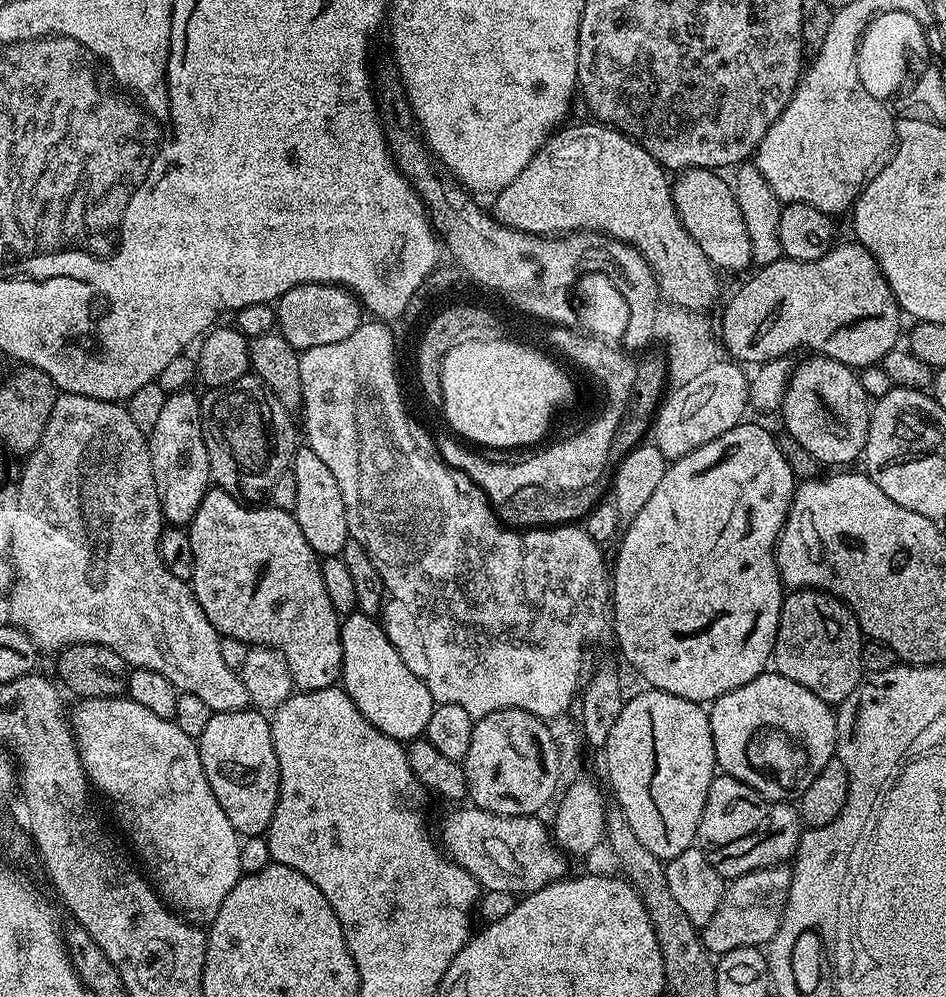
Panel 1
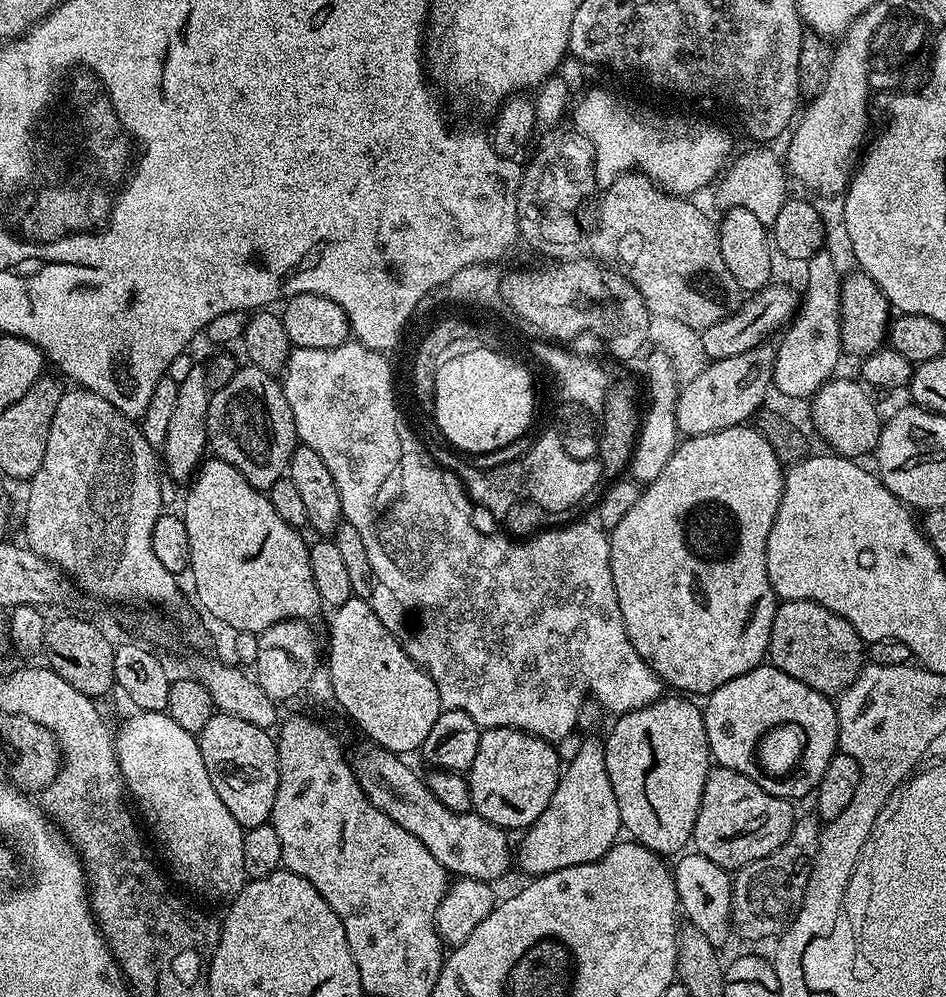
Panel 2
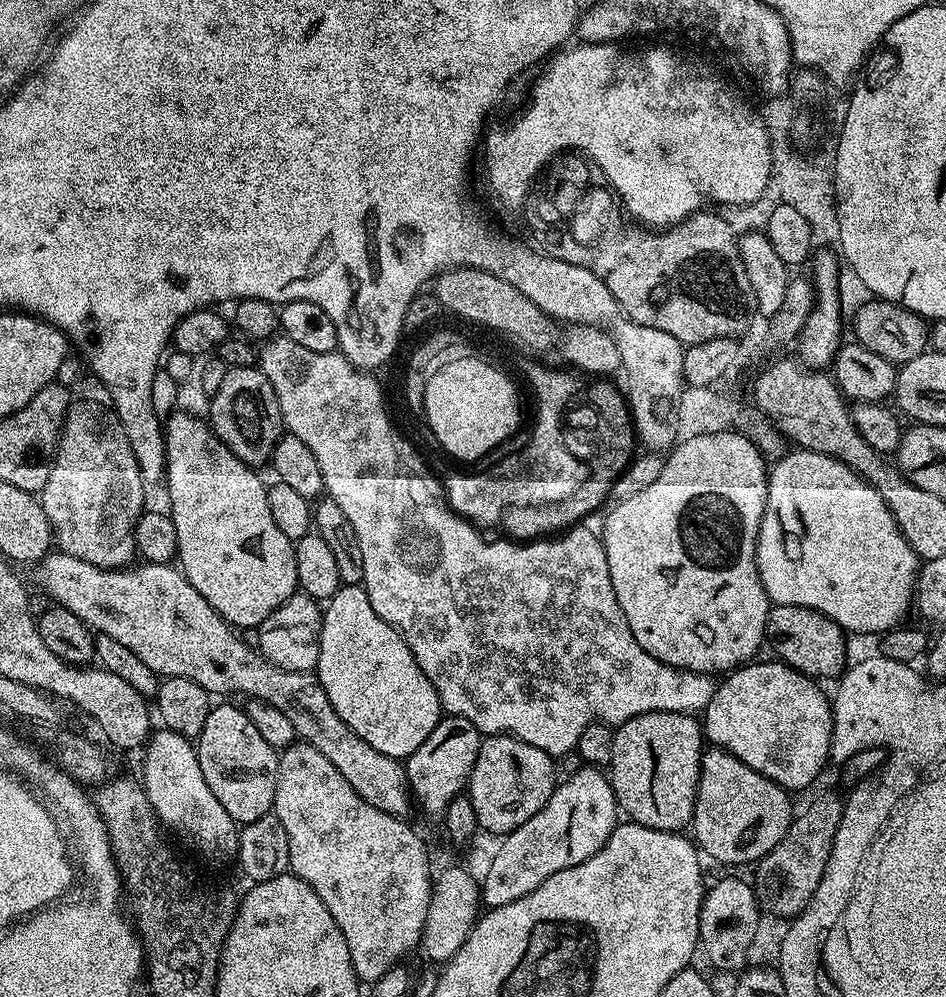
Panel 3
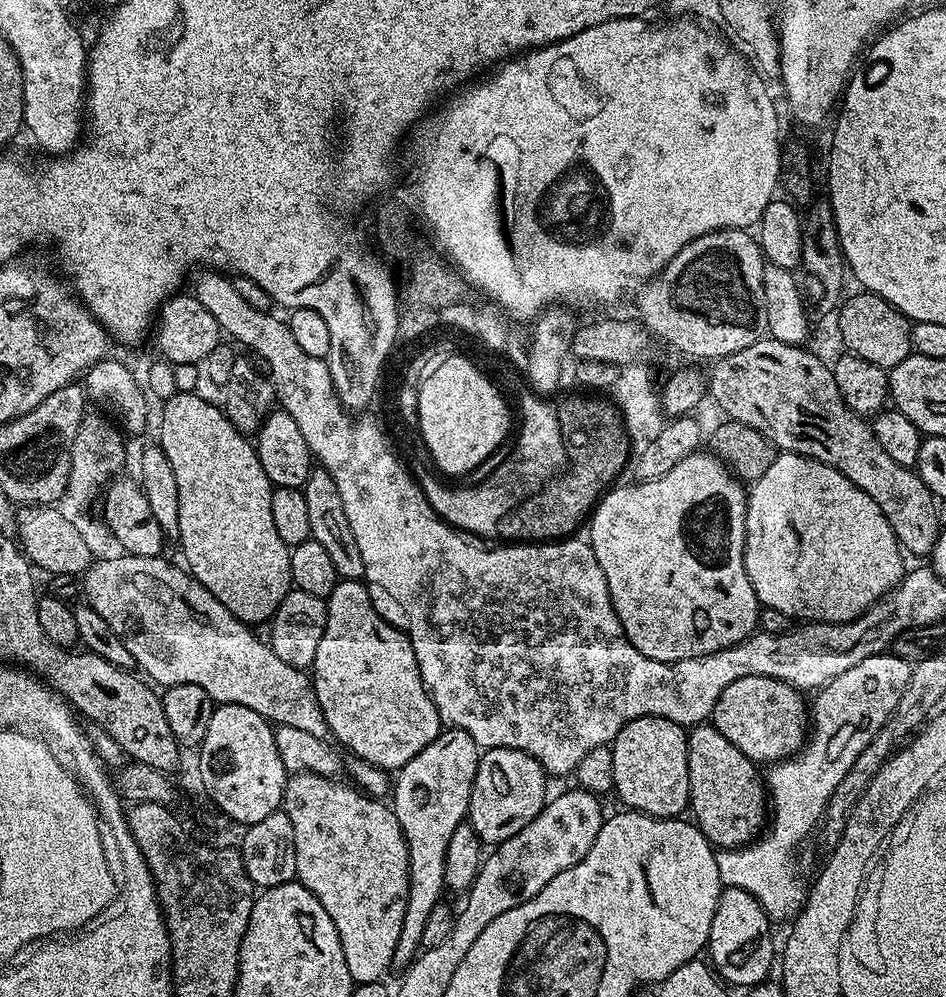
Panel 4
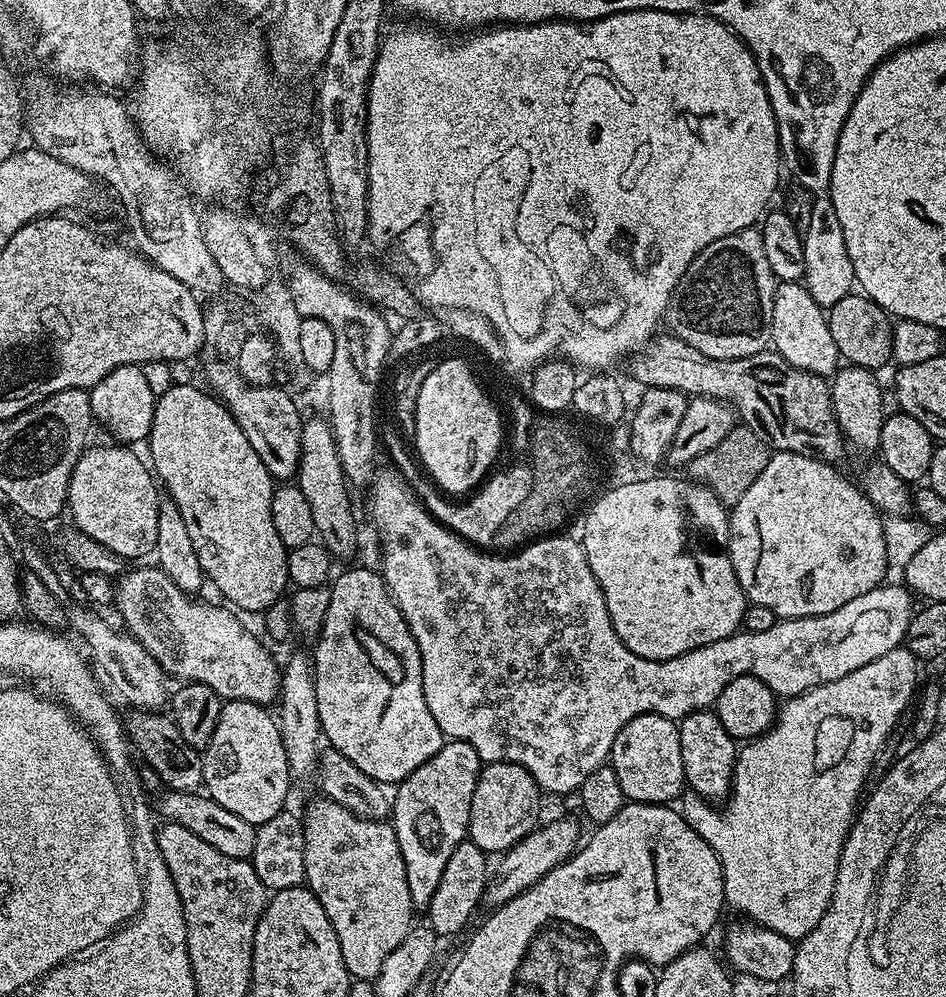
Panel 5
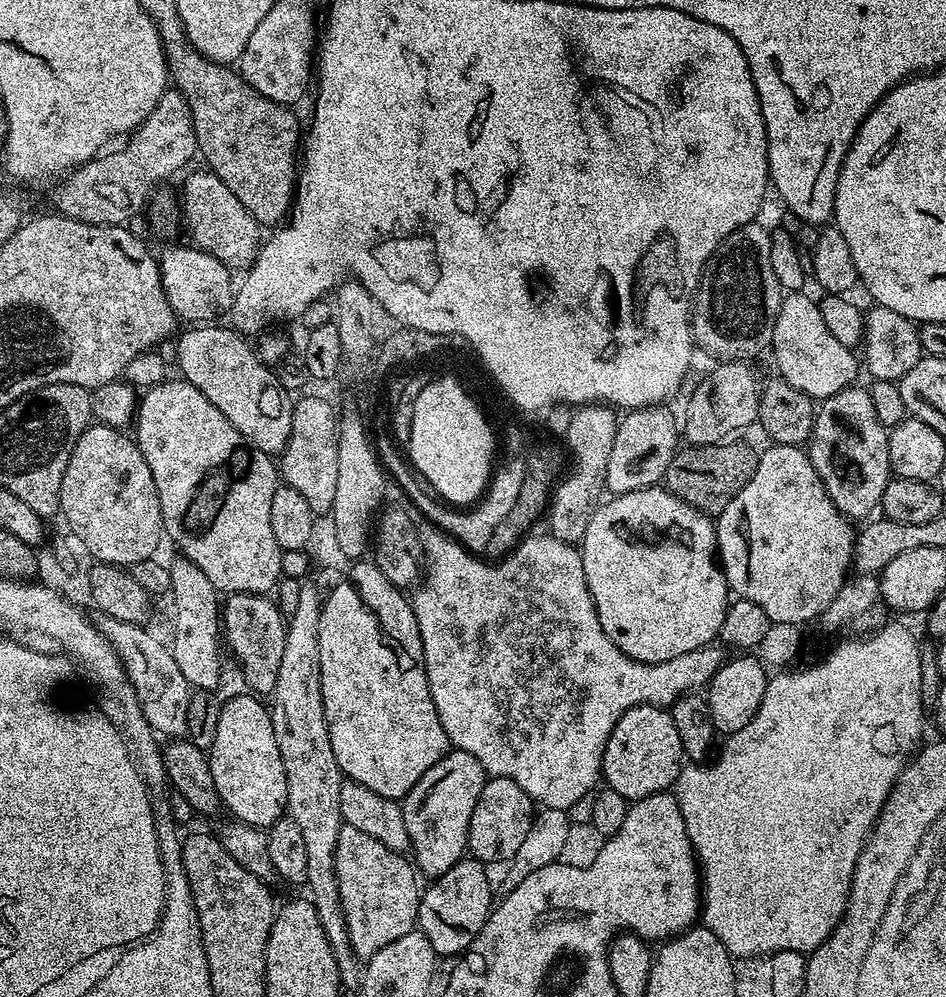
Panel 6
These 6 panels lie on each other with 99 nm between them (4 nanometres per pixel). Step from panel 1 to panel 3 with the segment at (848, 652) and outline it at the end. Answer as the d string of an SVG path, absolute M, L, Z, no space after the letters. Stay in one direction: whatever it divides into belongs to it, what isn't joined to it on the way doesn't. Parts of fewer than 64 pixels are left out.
M778 604L768 609L768 627L766 640L774 651L775 659L785 663L804 676L821 678L820 676L839 677L845 671L844 639L846 633L830 618L826 618L813 608L802 606L786 606Z

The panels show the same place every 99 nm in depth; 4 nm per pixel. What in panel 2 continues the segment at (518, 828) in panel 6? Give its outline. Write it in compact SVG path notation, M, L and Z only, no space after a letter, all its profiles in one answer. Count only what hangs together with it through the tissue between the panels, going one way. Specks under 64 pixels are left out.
M517 728L483 729L478 742L478 754L474 754L474 762L466 773L476 815L505 830L513 830L512 828L527 830L540 817L542 810L546 810L560 781L562 759L560 760L559 754L552 748L555 747L549 741L531 736L530 733Z

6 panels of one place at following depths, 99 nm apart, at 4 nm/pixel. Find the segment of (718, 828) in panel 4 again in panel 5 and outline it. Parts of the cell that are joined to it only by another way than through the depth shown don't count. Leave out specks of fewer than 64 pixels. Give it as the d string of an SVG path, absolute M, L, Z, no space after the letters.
M715 711L691 712L678 721L678 742L682 746L684 783L709 802L727 801L732 791L732 775L736 769L737 741L722 726Z

